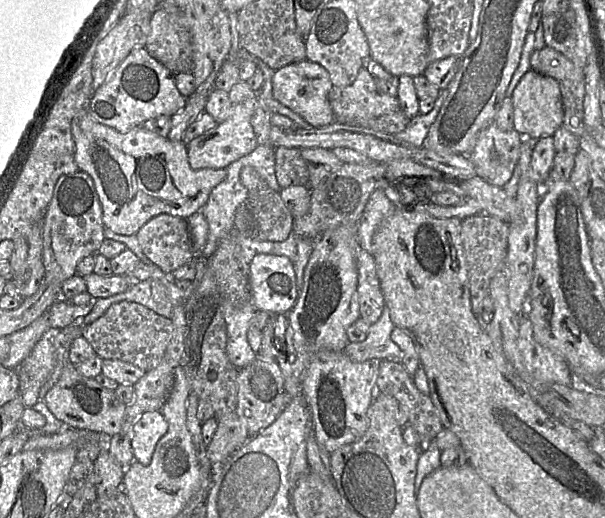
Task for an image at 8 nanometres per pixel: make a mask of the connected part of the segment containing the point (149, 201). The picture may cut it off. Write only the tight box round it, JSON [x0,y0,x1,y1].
[71,113,227,235]

